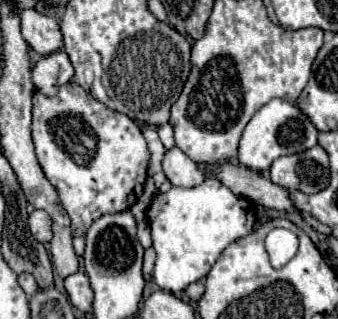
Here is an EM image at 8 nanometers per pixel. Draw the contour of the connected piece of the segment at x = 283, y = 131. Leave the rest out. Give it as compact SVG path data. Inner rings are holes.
M272 99L268 105L264 105L246 125L240 147L238 147L238 161L240 165L264 173L270 169L272 161L282 157L282 155L294 155L302 153L318 143L318 131L316 127L308 121L308 117L292 103L284 99Z

